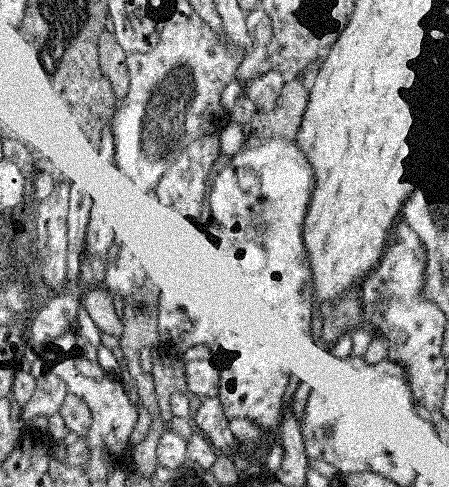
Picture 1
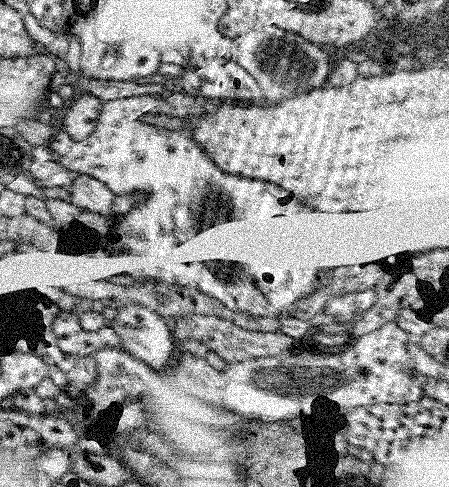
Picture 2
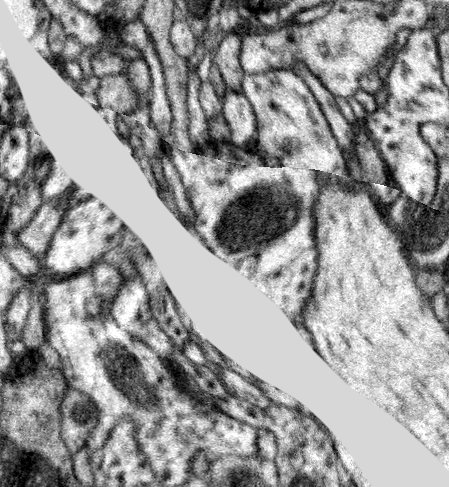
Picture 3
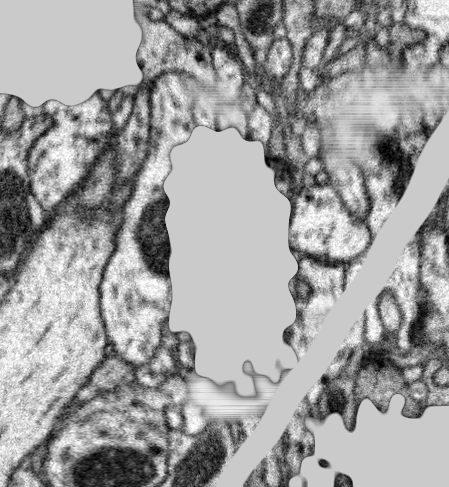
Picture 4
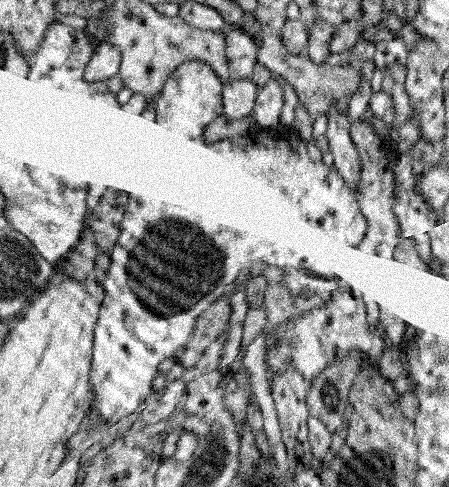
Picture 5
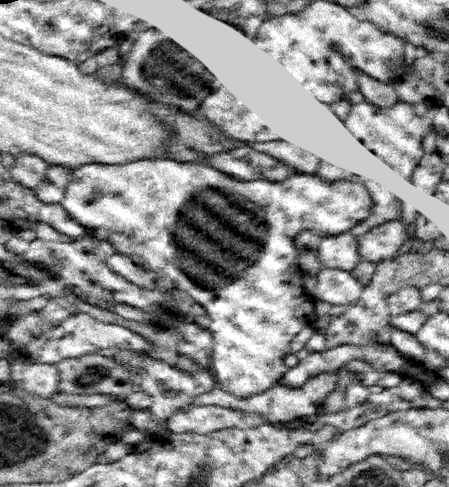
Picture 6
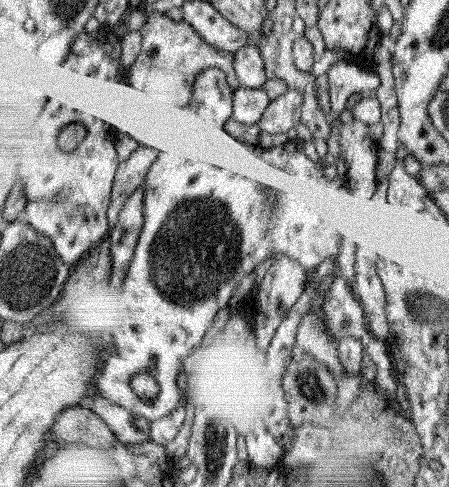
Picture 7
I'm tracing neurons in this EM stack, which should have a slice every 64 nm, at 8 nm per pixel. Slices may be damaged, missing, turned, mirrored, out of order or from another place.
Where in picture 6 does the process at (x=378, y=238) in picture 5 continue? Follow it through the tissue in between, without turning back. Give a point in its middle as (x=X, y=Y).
(x=281, y=404)

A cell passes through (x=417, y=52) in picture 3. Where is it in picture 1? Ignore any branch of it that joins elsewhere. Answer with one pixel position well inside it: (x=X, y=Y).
(x=414, y=326)

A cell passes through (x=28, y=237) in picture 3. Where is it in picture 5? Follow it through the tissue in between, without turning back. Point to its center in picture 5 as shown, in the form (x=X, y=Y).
(x=347, y=160)

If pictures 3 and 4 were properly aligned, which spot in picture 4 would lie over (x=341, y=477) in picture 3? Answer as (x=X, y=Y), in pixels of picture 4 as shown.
(x=42, y=453)

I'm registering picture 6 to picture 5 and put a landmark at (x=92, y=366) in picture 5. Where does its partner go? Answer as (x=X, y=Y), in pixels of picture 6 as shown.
(x=108, y=167)

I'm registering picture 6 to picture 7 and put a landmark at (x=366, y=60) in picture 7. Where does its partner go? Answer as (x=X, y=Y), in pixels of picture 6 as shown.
(x=405, y=376)

